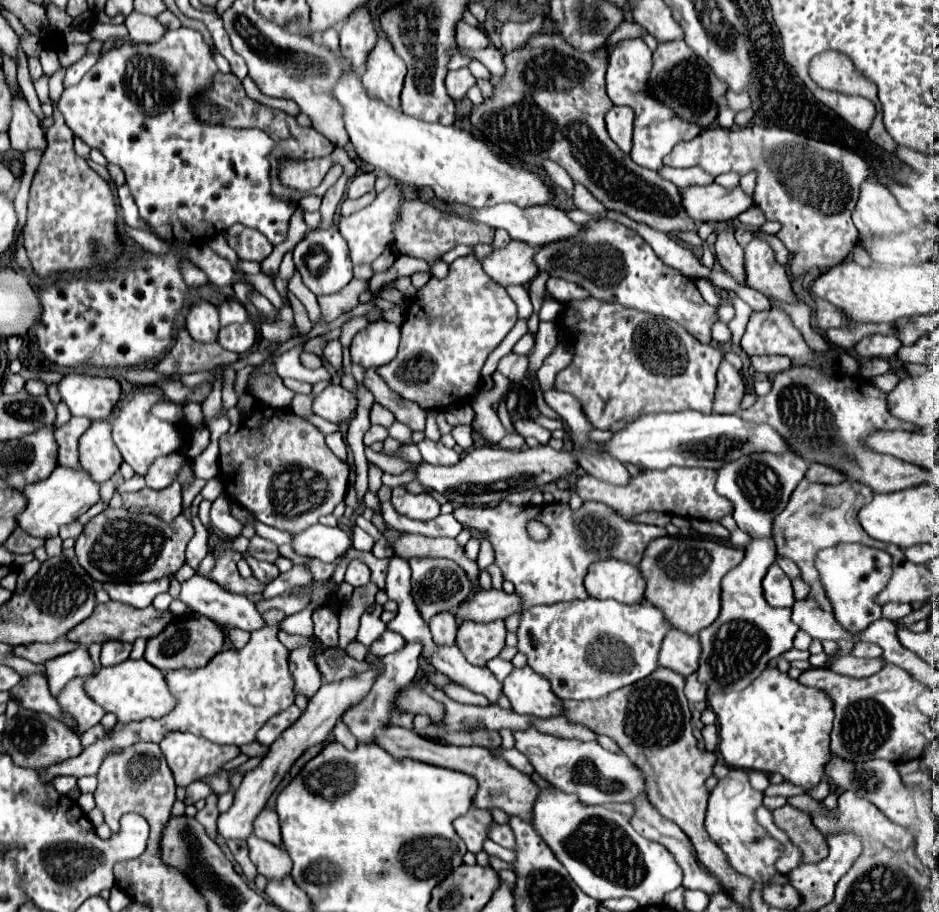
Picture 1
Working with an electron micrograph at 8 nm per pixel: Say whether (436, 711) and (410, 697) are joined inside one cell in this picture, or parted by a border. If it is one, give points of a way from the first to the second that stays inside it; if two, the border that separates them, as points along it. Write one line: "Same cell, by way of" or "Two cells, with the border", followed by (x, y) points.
Same cell, by way of (423, 702)

